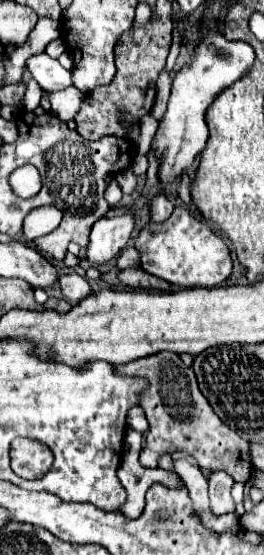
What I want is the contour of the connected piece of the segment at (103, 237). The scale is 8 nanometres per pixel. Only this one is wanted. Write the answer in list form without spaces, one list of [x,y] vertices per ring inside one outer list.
[[[131,213],[97,221],[89,237],[87,259],[97,265],[115,259],[121,253],[121,249],[125,249],[133,229],[135,229],[135,215]]]

